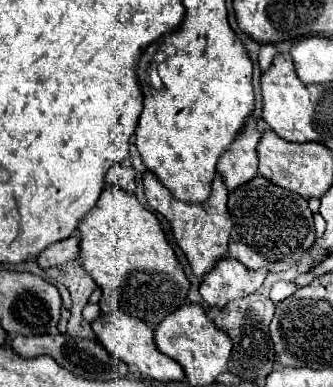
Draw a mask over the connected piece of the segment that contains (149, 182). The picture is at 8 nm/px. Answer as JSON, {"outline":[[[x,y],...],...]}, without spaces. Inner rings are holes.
{"outline":[[[147,172],[143,176],[143,186],[145,186],[145,196],[147,196],[149,206],[153,210],[161,212],[169,220],[175,242],[185,252],[185,256],[189,260],[189,266],[191,266],[191,270],[197,278],[203,278],[207,272],[211,272],[213,266],[217,264],[217,260],[229,256],[229,238],[231,238],[233,222],[231,222],[231,216],[229,216],[229,210],[227,210],[229,192],[227,192],[219,174],[213,180],[213,192],[211,192],[209,202],[205,202],[205,206],[175,200],[171,196],[171,192],[151,172]]]}

